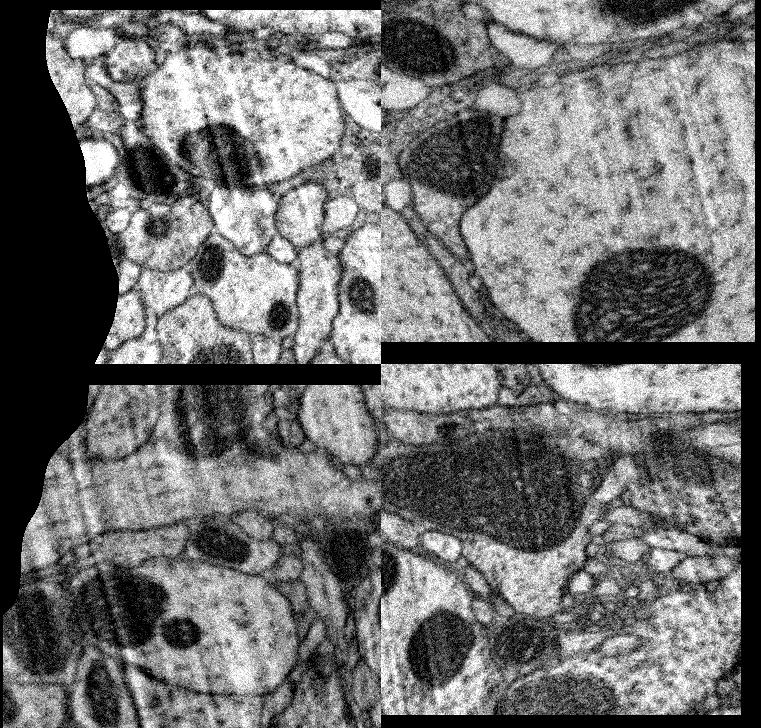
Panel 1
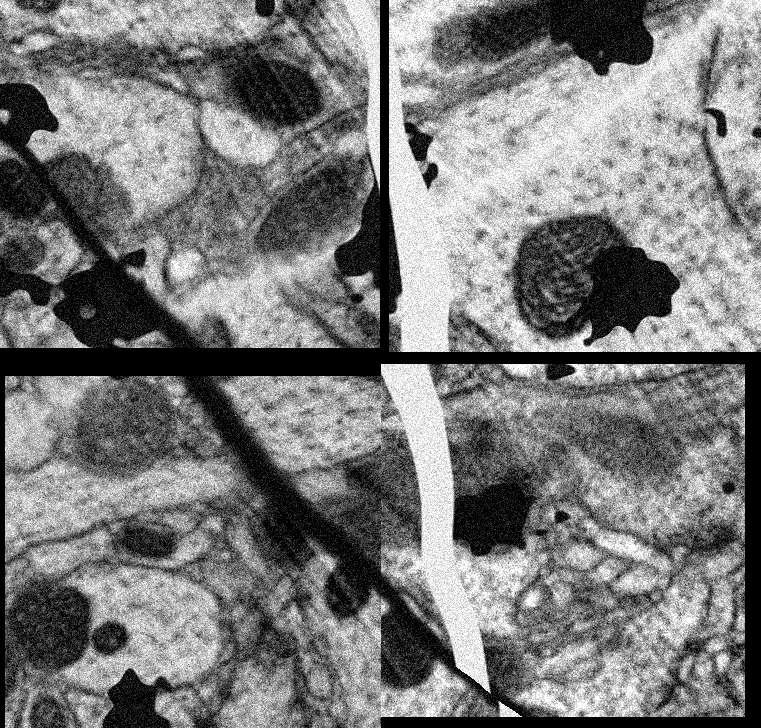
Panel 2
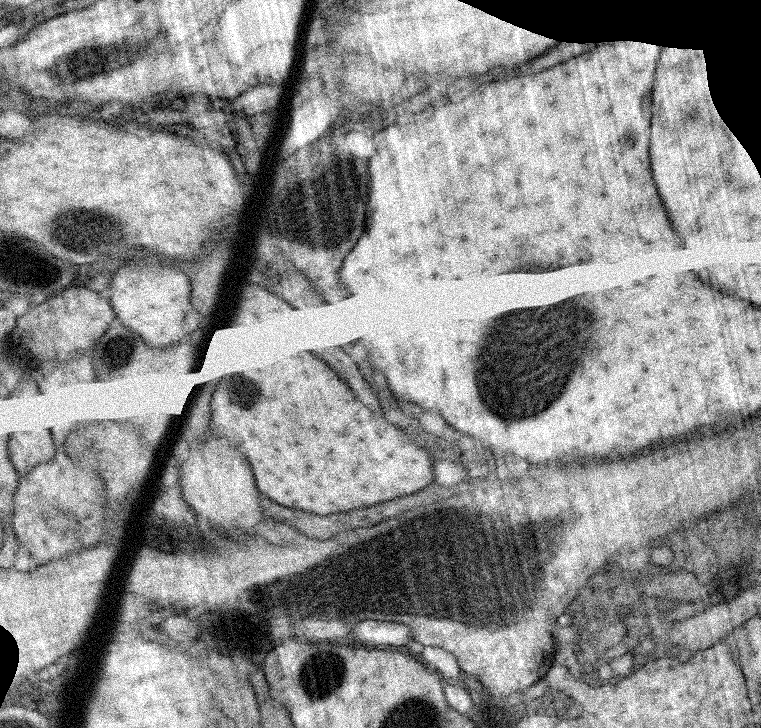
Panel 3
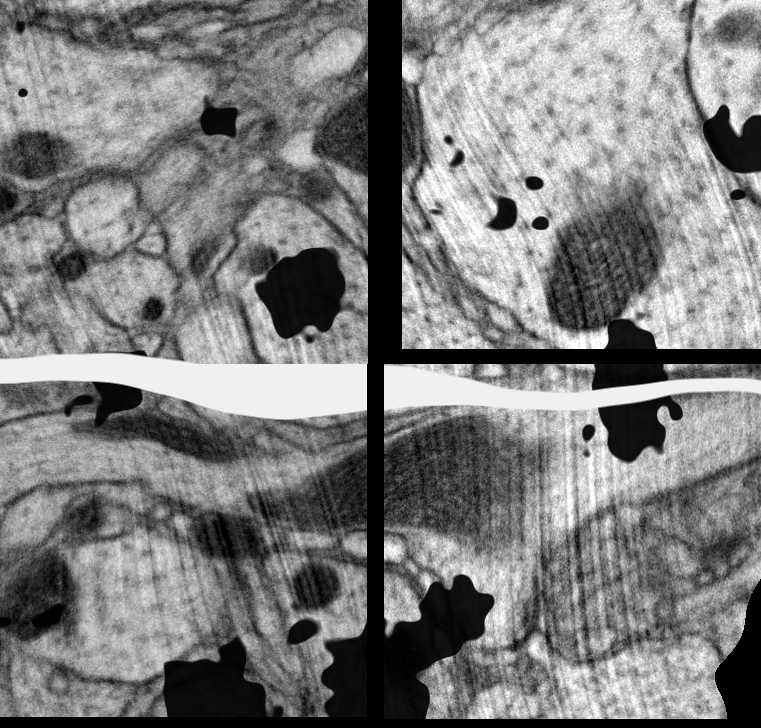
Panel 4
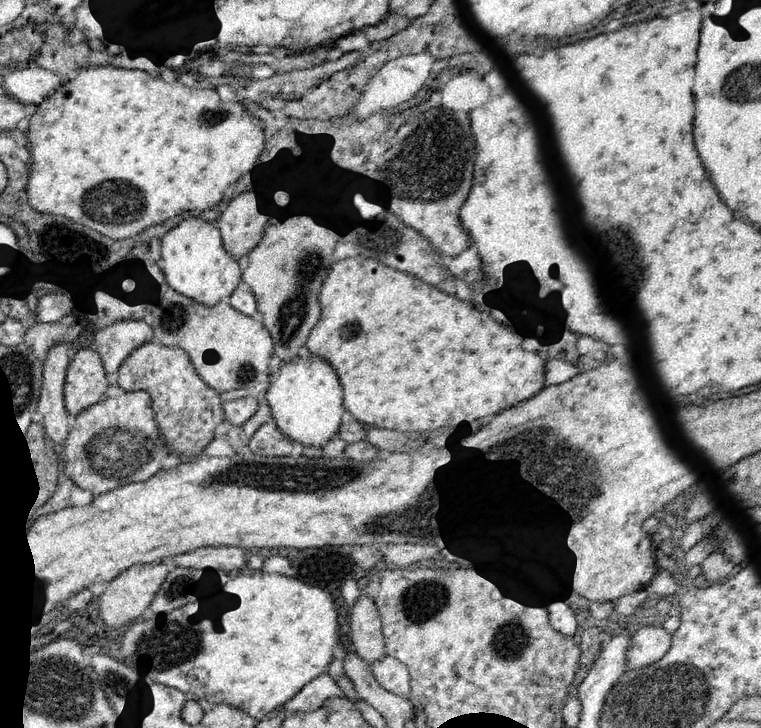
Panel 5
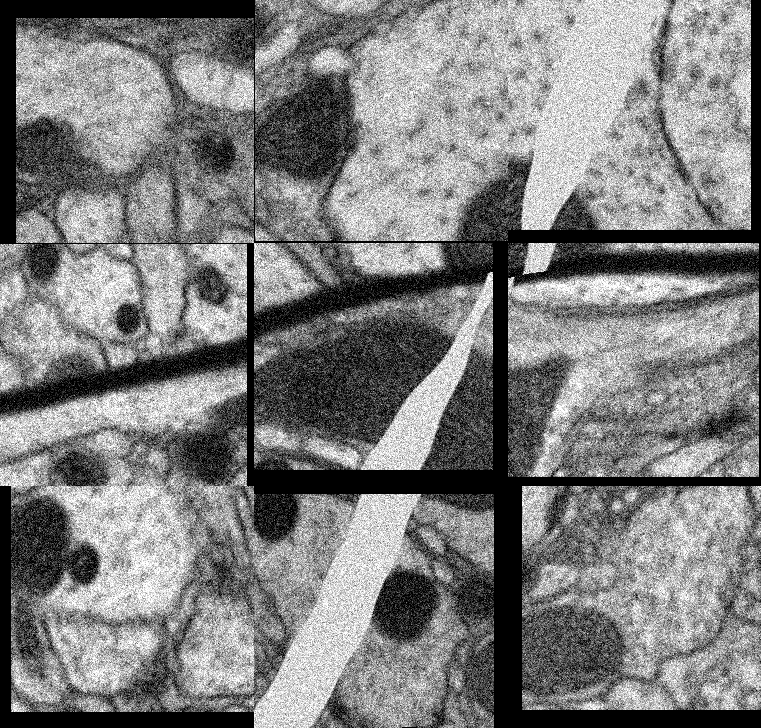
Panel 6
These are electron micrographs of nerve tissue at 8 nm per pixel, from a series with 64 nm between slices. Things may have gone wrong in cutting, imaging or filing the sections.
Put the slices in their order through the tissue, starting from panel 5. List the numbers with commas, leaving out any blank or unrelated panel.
5, 4, 3, 6, 1, 2

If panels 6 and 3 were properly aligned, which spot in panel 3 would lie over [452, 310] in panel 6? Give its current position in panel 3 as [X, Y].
[492, 488]

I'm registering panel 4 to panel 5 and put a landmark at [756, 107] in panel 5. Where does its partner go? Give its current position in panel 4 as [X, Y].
[746, 54]

